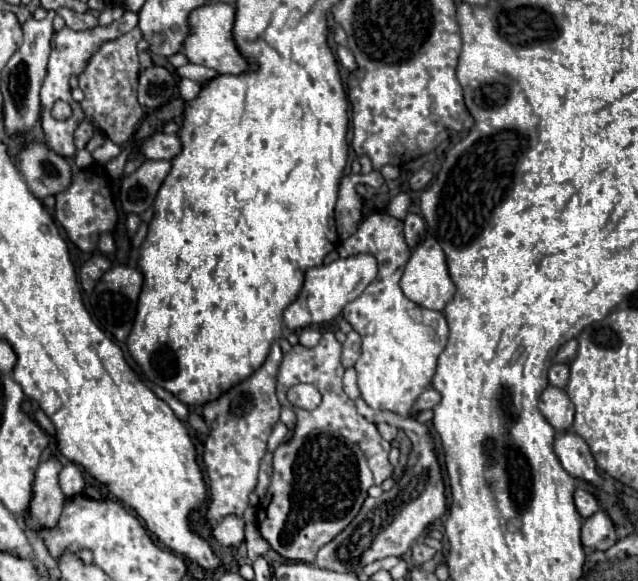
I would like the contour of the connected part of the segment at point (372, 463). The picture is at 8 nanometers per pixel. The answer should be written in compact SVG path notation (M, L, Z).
M325 332L321 342L313 348L305 348L301 344L293 346L293 350L283 356L283 362L277 372L277 398L283 406L287 406L287 402L289 402L287 390L301 382L313 384L323 396L321 406L315 408L313 412L291 406L297 414L297 428L293 432L293 438L285 444L277 446L277 450L273 452L273 480L269 486L267 502L263 504L263 508L259 512L261 536L269 542L269 546L279 556L283 556L287 560L313 562L317 550L321 546L325 546L327 542L331 542L359 514L359 510L367 498L367 490L373 485L380 486L385 478L389 478L393 474L393 466L387 458L391 444L387 440L383 444L383 438L381 438L377 426L373 422L365 420L355 410L353 400L343 392L343 384L341 384L343 372L345 370L341 368L341 344L335 340L333 332Z

